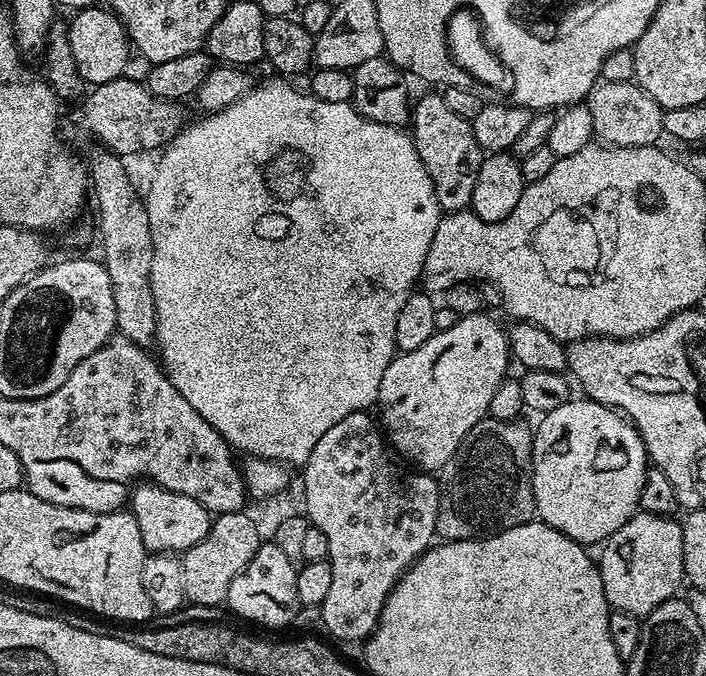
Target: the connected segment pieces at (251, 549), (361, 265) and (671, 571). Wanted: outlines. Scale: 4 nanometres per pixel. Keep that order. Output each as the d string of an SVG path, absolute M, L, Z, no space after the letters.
M247 511L221 512L209 523L206 538L190 546L180 556L182 566L182 586L186 589L185 601L189 605L201 604L212 608L215 604L223 605L228 599L230 582L246 570L262 543L260 528L247 516Z
M280 82L284 84L260 84L249 87L240 99L236 100L231 108L222 108L219 112L213 112L207 118L208 124L196 124L189 130L182 130L176 135L176 139L167 145L166 153L160 160L160 172L152 176L152 200L150 199L150 215L152 218L152 269L150 270L150 286L154 296L154 310L158 314L158 345L160 344L159 359L168 373L168 377L174 381L178 394L186 398L218 430L218 434L224 436L224 440L233 446L238 446L244 452L249 452L249 457L259 457L262 460L275 460L285 466L291 465L291 460L297 460L299 465L304 465L310 458L310 450L314 450L318 438L326 434L330 426L334 426L336 420L346 418L351 412L363 412L369 406L375 405L380 394L382 374L386 374L386 366L390 366L393 356L397 355L398 349L394 338L394 322L398 310L406 302L408 295L417 287L418 281L423 274L423 263L426 254L430 250L430 242L434 242L434 230L438 230L438 222L442 215L440 204L434 194L434 182L430 174L426 174L426 166L422 166L422 158L418 158L418 150L414 146L411 135L403 127L395 124L379 124L372 120L372 128L364 128L367 122L365 116L361 116L355 107L346 106L342 102L322 102L322 98L313 96L311 91L296 92L295 83Z
M637 511L614 535L605 540L603 557L598 565L602 578L602 590L608 599L609 609L625 612L637 618L649 616L662 602L673 599L685 583L684 563L682 562L681 521L655 512Z

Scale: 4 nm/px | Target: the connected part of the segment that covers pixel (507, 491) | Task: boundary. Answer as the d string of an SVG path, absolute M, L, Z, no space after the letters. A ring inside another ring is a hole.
M485 418L468 431L450 462L438 473L440 505L436 536L441 541L474 540L496 536L514 526L528 524L536 515L532 489L531 427L515 420Z

